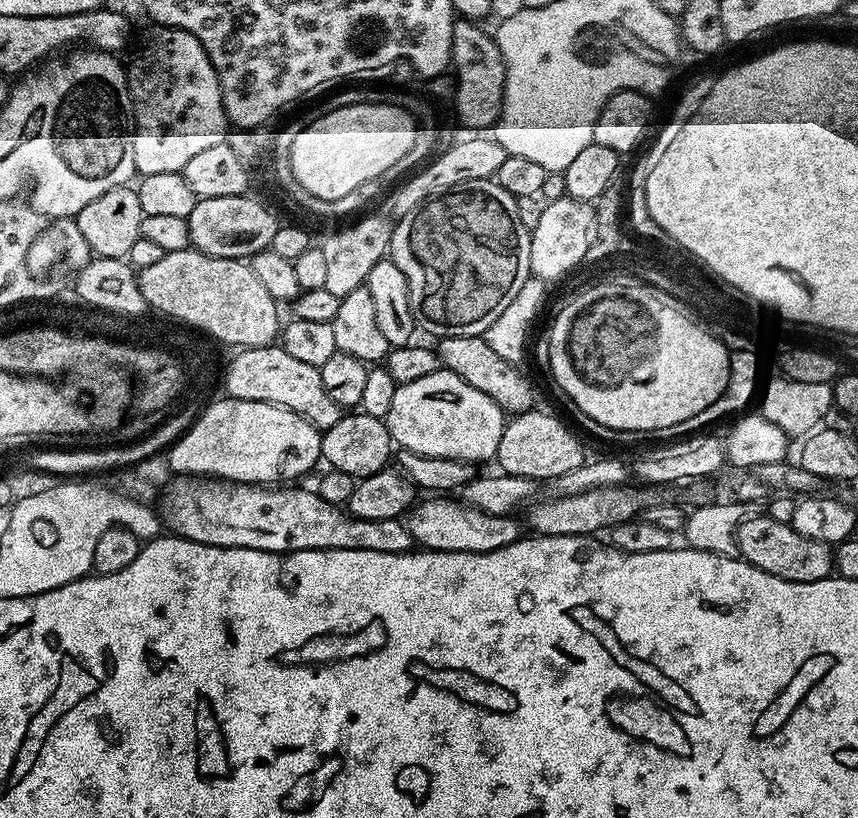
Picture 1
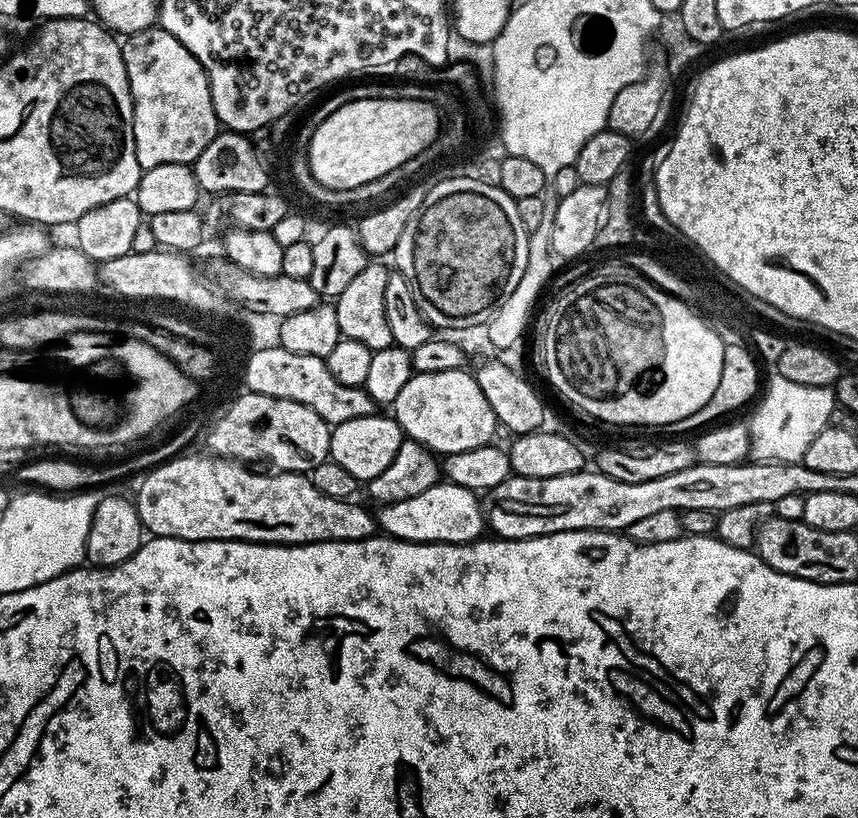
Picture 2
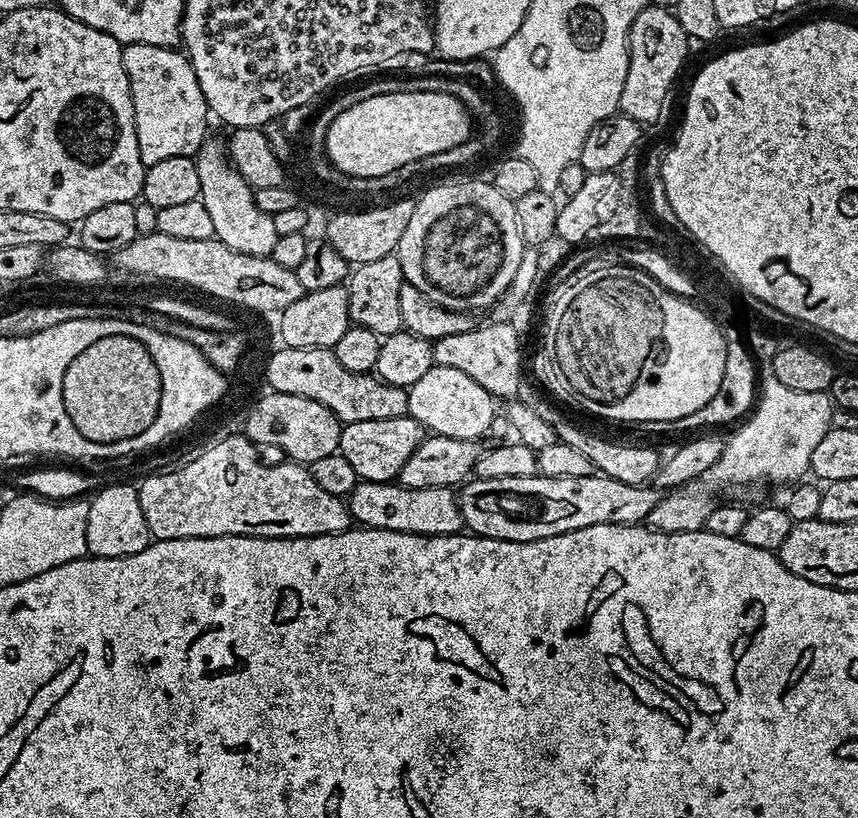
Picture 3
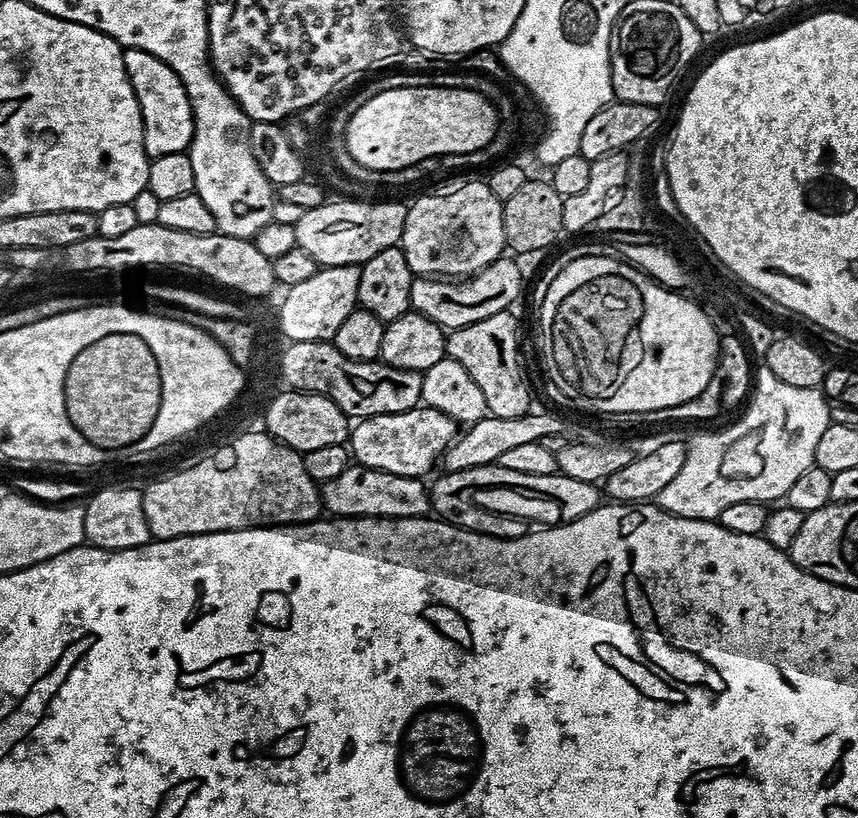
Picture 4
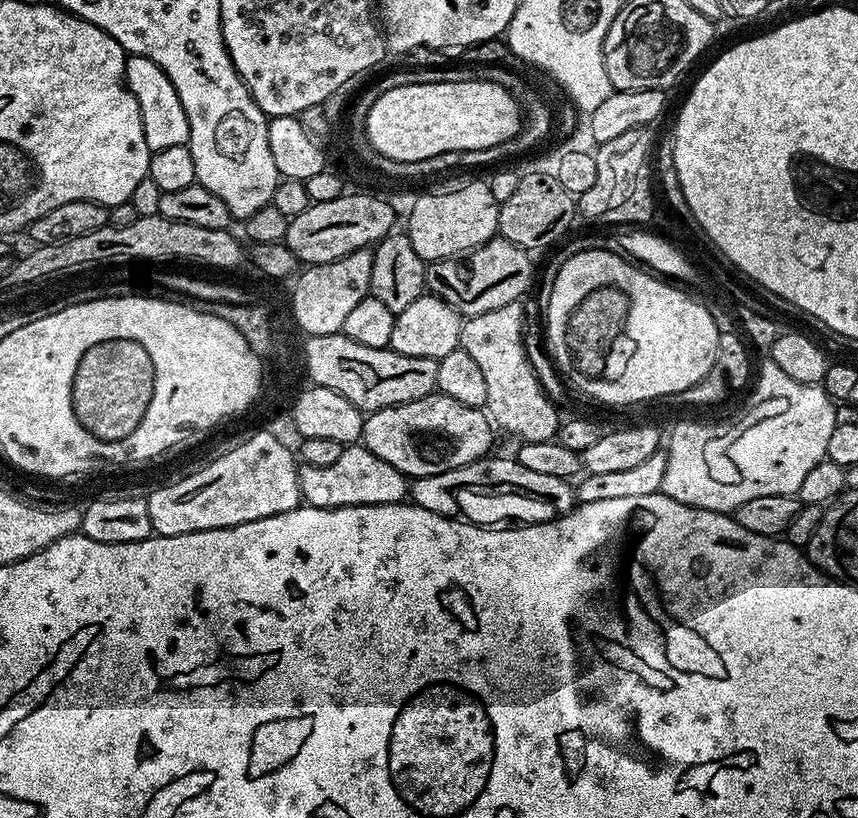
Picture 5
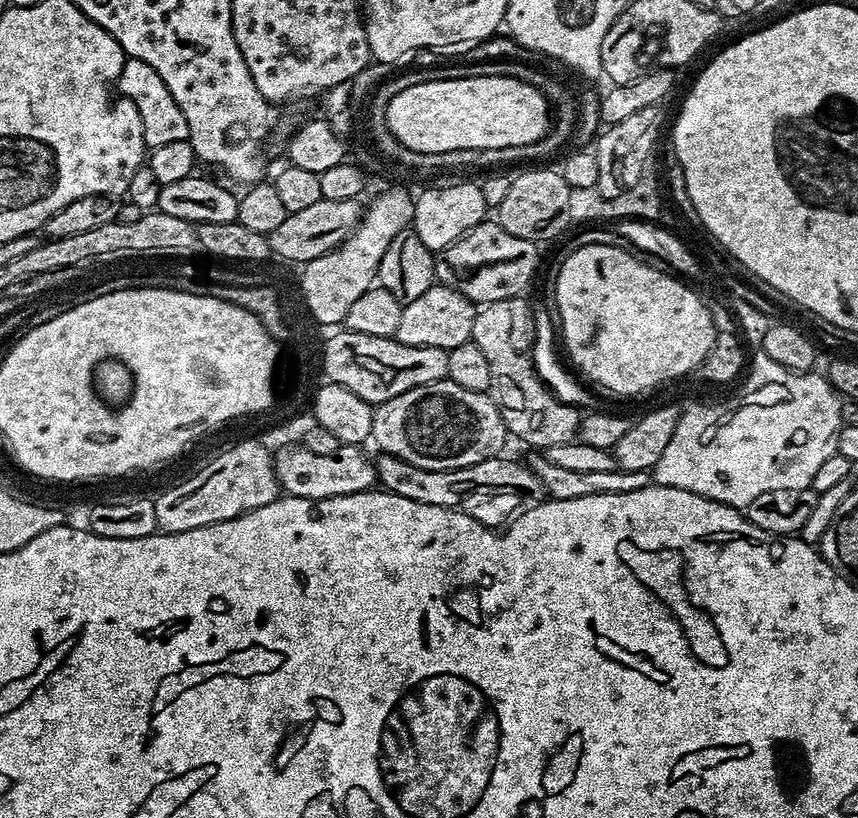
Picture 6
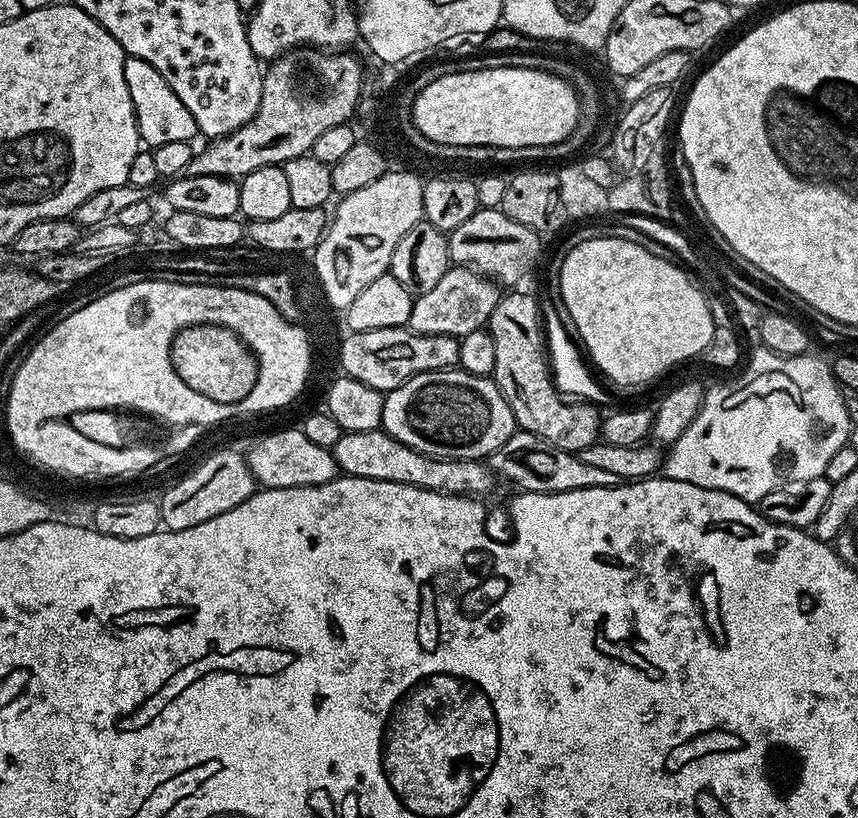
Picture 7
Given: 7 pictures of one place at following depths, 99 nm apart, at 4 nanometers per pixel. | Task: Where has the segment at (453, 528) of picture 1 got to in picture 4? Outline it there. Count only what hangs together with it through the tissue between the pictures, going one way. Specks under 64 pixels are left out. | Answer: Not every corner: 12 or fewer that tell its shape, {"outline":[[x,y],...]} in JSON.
{"outline":[[349,463],[320,488],[329,517],[432,512],[423,479]]}

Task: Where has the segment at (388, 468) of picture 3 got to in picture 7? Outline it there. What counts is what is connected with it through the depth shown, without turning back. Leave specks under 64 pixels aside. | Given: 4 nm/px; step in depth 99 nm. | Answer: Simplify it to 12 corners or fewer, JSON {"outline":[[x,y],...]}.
{"outline":[[459,366],[387,393],[418,454],[484,460],[518,431],[496,381]]}

